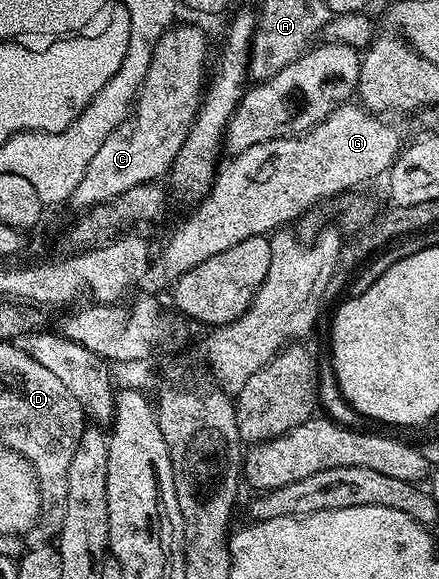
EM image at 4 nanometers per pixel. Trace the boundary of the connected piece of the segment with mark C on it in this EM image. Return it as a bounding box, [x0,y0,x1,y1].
[69,24,207,210]

